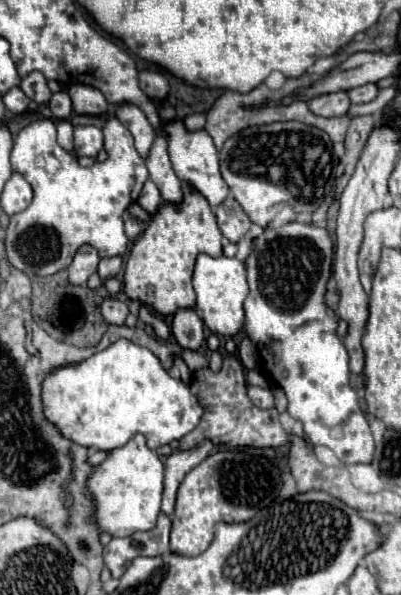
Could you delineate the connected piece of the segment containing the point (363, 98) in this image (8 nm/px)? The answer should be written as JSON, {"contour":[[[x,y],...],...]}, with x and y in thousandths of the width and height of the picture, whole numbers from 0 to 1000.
{"contour":[[[930,139],[905,143],[905,146],[885,146],[885,150],[865,153],[875,173],[920,173],[920,170],[930,170],[940,163],[940,156],[945,156],[945,150]]]}

